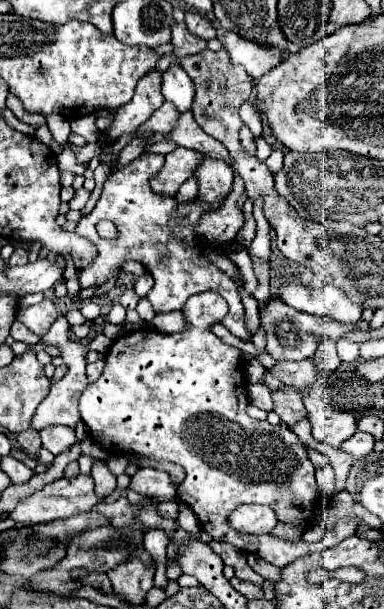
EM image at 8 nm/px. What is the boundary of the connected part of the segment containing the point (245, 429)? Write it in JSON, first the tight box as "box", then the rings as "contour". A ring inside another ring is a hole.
{"box":[79,291,357,567],"contour":[[[205,291],[201,295],[189,297],[189,303],[185,303],[181,313],[189,323],[185,331],[165,335],[155,329],[137,329],[113,341],[109,353],[105,355],[103,375],[93,385],[89,385],[79,399],[79,413],[89,429],[91,439],[95,439],[105,451],[115,455],[139,453],[143,457],[181,463],[181,467],[185,467],[187,471],[187,477],[185,483],[177,489],[177,495],[193,509],[197,519],[201,519],[201,527],[211,533],[213,539],[231,543],[241,551],[259,553],[261,559],[277,567],[285,567],[293,563],[293,559],[299,559],[303,555],[335,547],[343,539],[355,535],[357,523],[353,519],[337,517],[327,519],[327,525],[323,525],[325,539],[315,545],[309,545],[303,539],[299,543],[285,543],[279,537],[259,539],[259,535],[237,533],[227,523],[229,511],[237,509],[239,505],[261,503],[271,505],[279,521],[297,523],[297,527],[307,529],[320,524],[318,516],[321,511],[321,493],[315,481],[315,467],[309,461],[301,439],[285,423],[271,425],[269,421],[255,421],[246,413],[249,401],[245,394],[247,383],[241,363],[243,355],[237,347],[225,345],[211,331],[211,323],[221,323],[221,319],[227,315],[225,299],[221,299],[221,295],[217,295],[215,291]]]}

